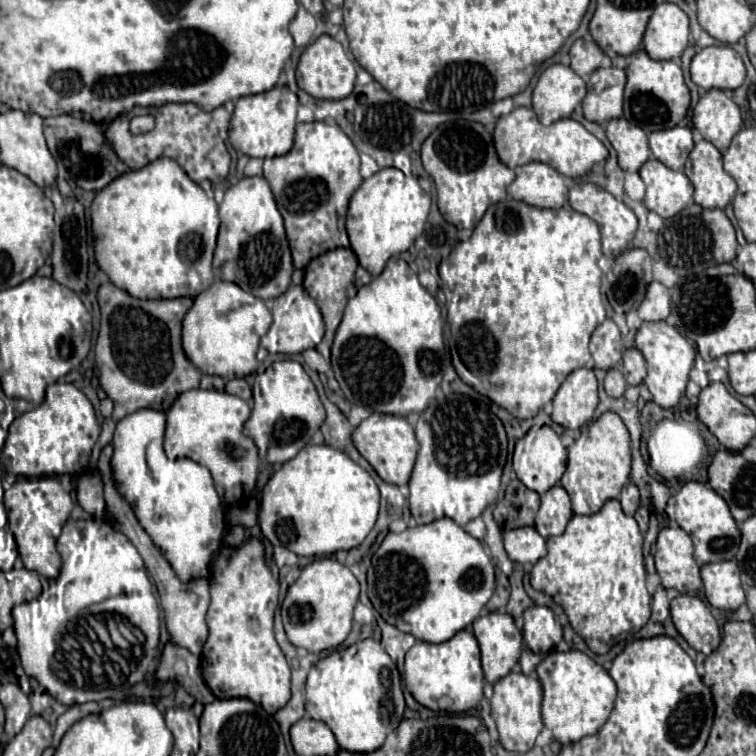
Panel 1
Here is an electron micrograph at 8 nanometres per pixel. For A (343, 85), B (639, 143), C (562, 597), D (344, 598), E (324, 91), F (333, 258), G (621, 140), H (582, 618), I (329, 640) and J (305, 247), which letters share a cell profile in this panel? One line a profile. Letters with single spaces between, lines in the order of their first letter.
A E
B G
C H
D I
F
J

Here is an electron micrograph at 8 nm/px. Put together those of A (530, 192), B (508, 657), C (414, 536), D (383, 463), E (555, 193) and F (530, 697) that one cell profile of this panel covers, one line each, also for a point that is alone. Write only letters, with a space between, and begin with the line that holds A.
A E
B
C
D
F

